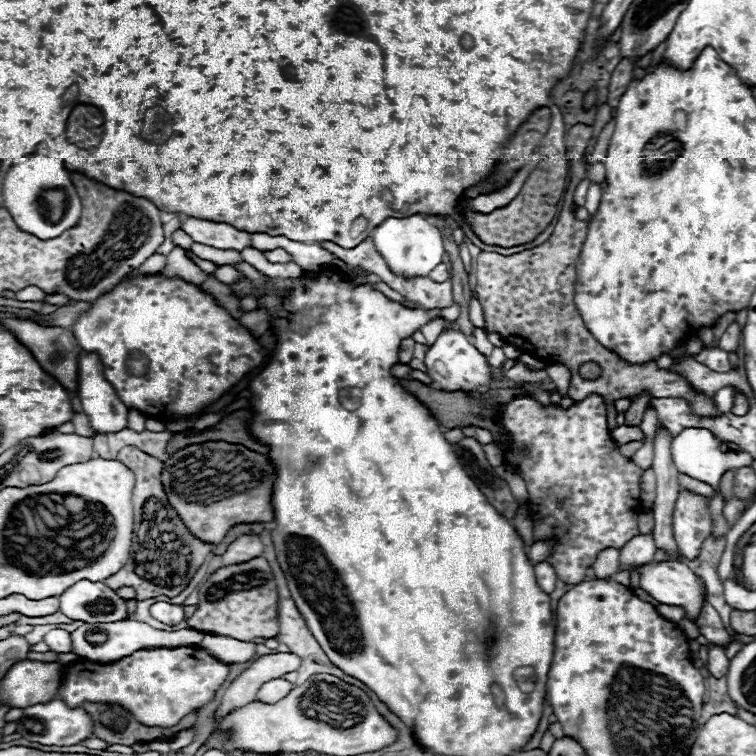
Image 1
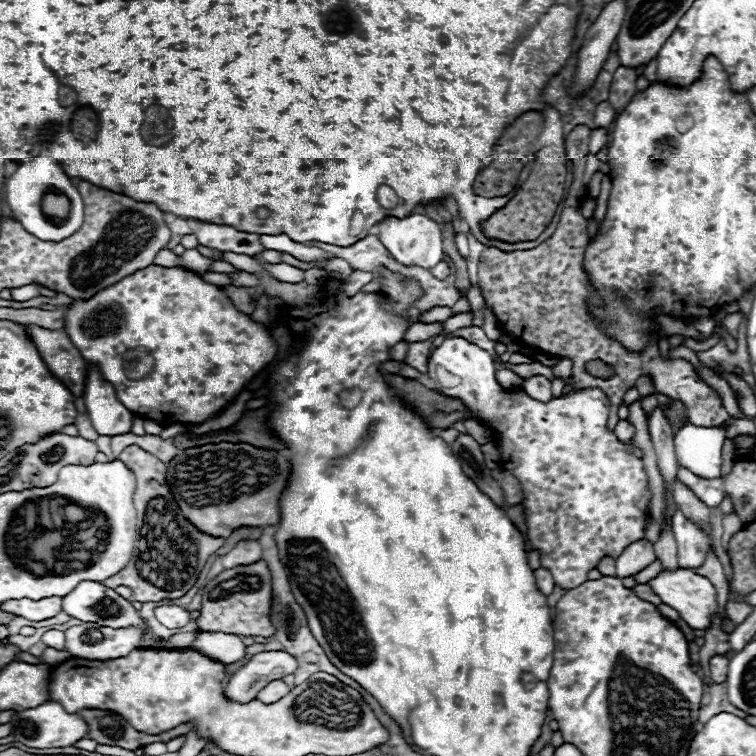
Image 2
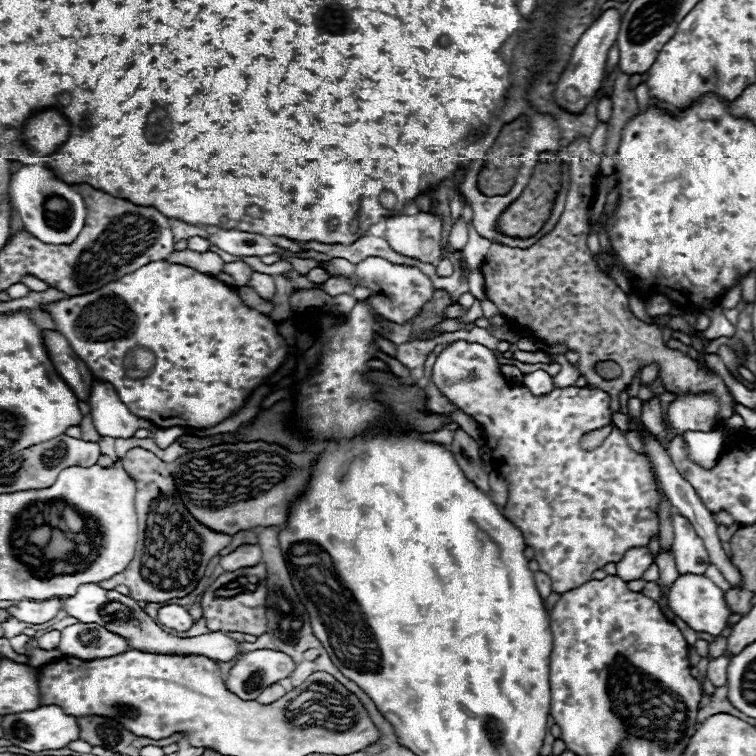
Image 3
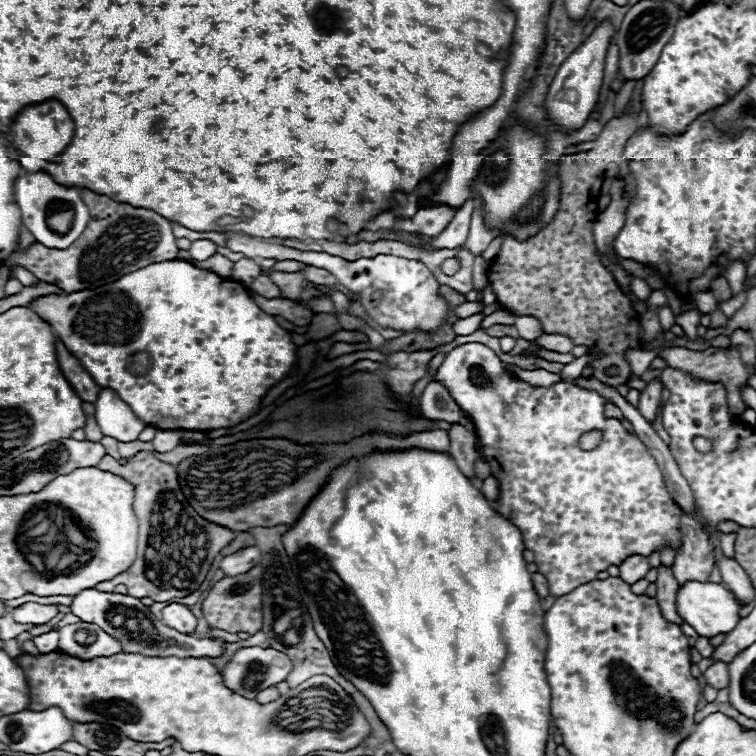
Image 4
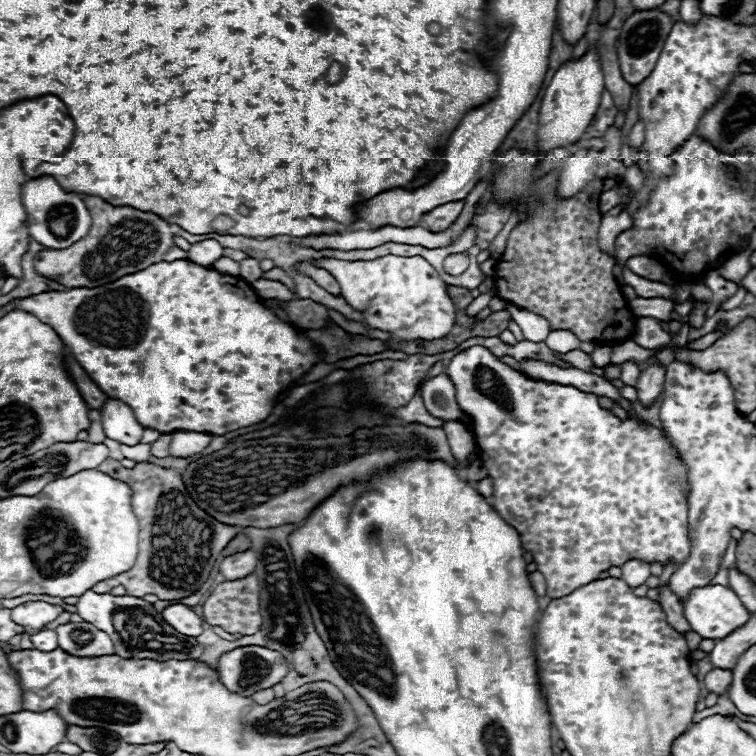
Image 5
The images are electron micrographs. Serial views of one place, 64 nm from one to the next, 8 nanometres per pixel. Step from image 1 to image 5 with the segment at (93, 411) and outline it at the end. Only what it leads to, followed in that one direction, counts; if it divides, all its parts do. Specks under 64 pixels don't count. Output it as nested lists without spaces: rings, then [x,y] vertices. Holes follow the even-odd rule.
[[[108,398],[108,402],[104,404],[104,410],[100,412],[102,412],[102,428],[108,438],[128,446],[134,446],[140,442],[144,434],[144,426],[140,426],[130,406],[124,406],[124,402],[116,402]]]

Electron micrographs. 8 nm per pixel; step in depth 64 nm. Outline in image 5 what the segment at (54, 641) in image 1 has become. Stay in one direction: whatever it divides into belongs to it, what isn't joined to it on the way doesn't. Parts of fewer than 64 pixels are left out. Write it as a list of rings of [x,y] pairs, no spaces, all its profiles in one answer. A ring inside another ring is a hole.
[[[42,630],[42,632],[36,632],[30,636],[32,638],[32,644],[36,650],[56,650],[58,648],[58,642],[56,642],[56,632],[54,630]]]

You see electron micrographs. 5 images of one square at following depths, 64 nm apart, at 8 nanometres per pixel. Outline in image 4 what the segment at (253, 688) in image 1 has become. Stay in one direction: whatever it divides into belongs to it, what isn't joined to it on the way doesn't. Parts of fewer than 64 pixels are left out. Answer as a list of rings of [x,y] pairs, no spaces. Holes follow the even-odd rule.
[[[240,648],[232,654],[222,670],[226,688],[238,692],[244,698],[254,698],[260,690],[274,686],[292,670],[292,662],[286,654],[272,648]]]

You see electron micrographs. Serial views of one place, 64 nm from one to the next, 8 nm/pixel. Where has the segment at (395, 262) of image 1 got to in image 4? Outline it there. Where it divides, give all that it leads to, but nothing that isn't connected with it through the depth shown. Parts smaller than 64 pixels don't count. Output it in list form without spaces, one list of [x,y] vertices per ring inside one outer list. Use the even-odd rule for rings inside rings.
[[[448,204],[420,210],[412,220],[396,220],[394,228],[396,230],[406,230],[406,232],[422,232],[424,236],[438,236],[454,218],[456,210],[450,208]]]

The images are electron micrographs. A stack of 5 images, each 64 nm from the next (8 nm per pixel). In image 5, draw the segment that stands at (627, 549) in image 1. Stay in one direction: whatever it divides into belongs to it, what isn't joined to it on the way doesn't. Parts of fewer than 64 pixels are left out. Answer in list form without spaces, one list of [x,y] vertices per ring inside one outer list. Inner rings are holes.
[[[628,560],[624,566],[622,566],[622,580],[630,586],[630,588],[636,588],[640,584],[644,584],[650,576],[650,566],[646,562],[640,562],[640,560]]]

